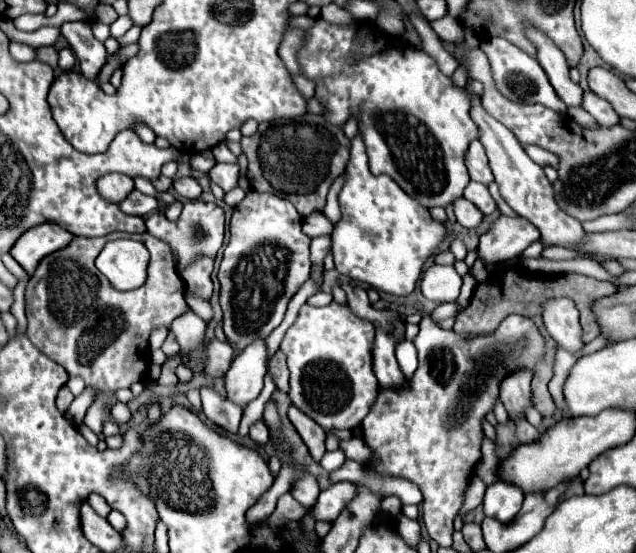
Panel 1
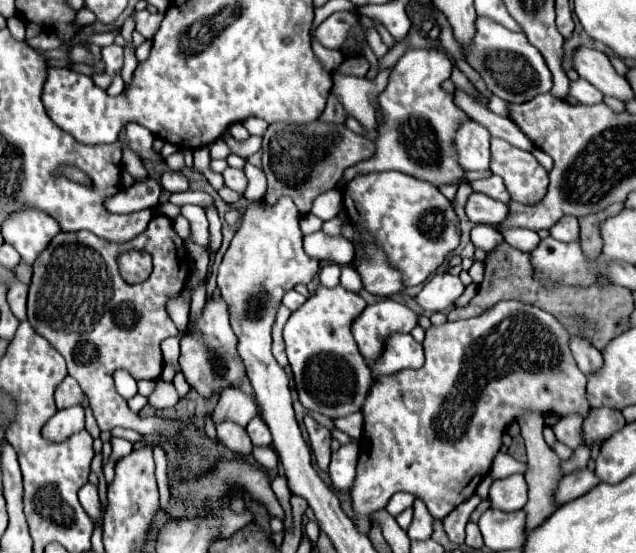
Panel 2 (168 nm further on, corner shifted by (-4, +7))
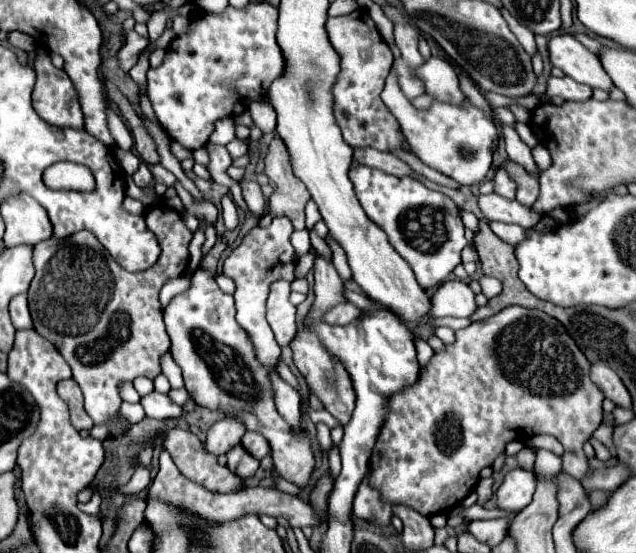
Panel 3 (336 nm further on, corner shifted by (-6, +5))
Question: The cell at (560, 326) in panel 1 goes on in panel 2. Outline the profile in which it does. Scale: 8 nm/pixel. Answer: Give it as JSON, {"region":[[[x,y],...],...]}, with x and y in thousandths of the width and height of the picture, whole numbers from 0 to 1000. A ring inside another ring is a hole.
{"region":[[[898,611],[895,618],[898,626],[898,637],[901,637],[901,647],[910,662],[910,669],[920,673],[920,680],[939,673],[945,662],[948,662],[948,644],[939,629],[929,629],[929,622],[923,622],[920,615],[904,615]]]}

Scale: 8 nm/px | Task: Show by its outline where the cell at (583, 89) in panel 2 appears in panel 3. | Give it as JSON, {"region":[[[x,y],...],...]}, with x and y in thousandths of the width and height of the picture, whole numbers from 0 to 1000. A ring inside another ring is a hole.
{"region":[[[888,137],[888,141],[863,141],[860,148],[860,174],[882,174],[888,181],[926,181],[932,174],[929,156],[910,152],[901,141]]]}

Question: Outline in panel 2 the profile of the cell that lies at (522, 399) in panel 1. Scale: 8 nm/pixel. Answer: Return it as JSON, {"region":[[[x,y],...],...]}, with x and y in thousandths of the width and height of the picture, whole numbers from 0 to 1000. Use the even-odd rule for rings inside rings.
{"region":[[[829,749],[822,756],[813,759],[819,770],[819,788],[825,796],[829,807],[829,854],[825,854],[825,868],[832,875],[832,908],[822,915],[825,929],[829,929],[829,948],[825,948],[825,962],[829,969],[847,955],[873,922],[876,922],[876,908],[873,908],[873,882],[879,879],[882,864],[885,864],[885,850],[882,850],[882,832],[879,825],[857,803],[854,796],[854,756],[847,749]]]}

